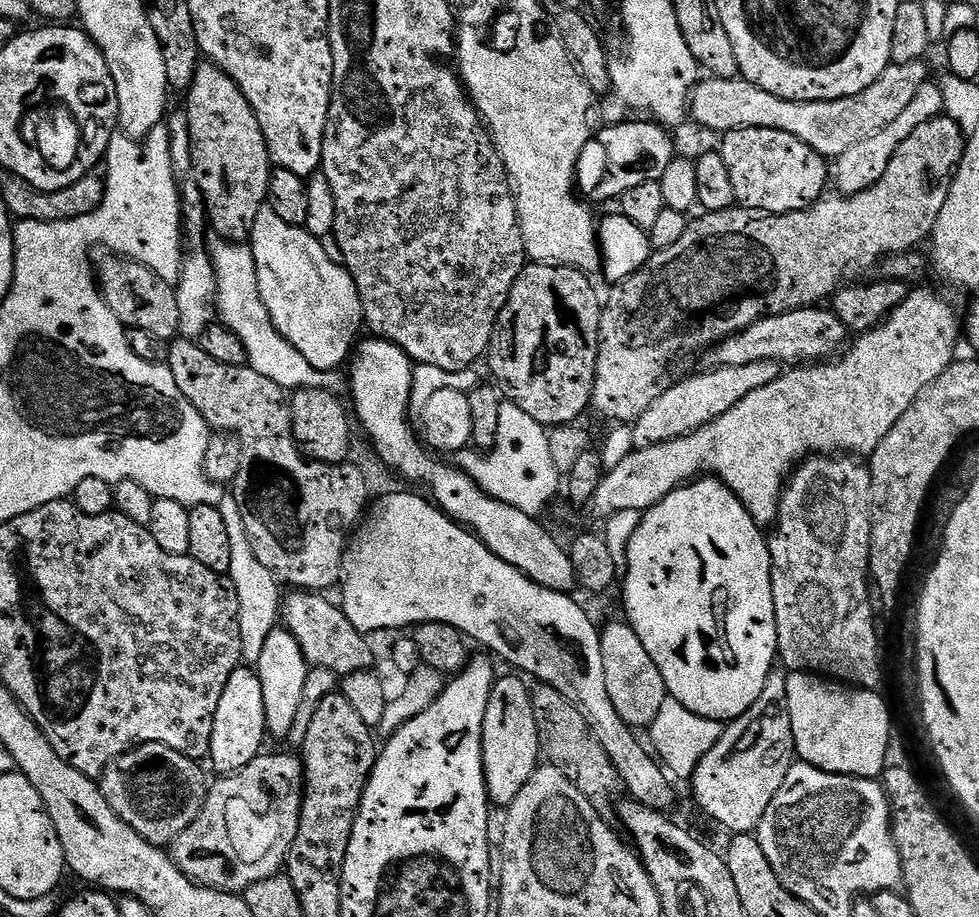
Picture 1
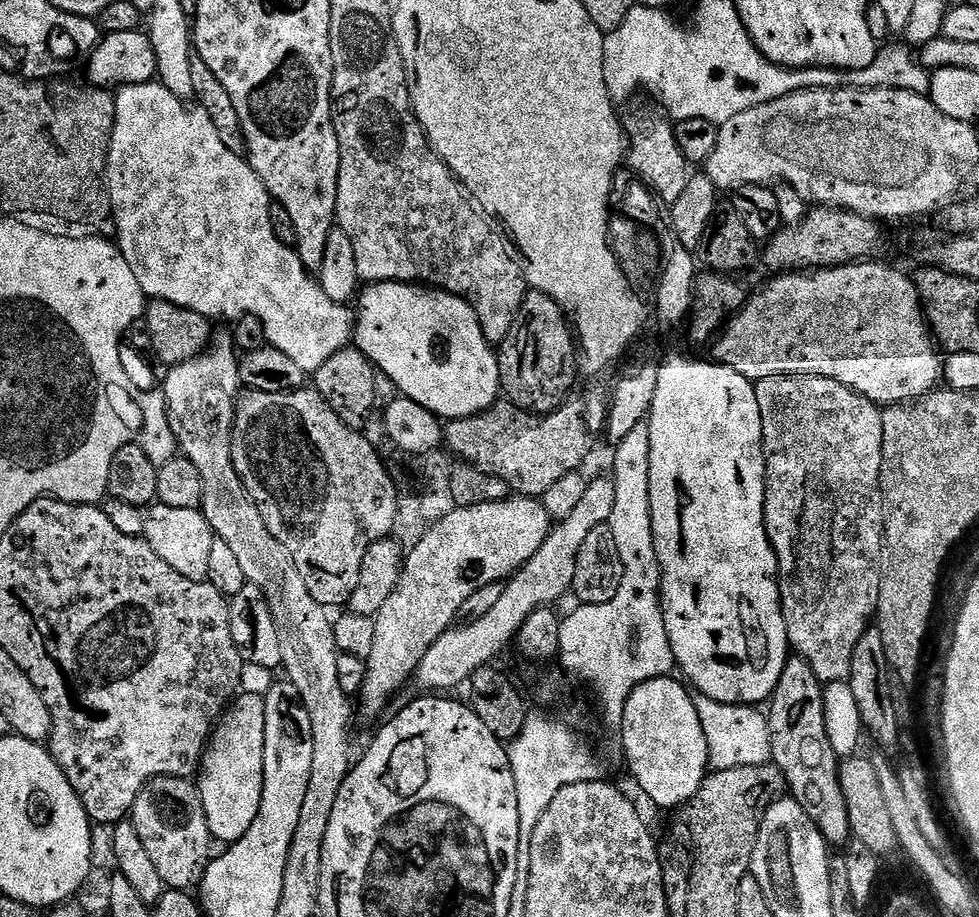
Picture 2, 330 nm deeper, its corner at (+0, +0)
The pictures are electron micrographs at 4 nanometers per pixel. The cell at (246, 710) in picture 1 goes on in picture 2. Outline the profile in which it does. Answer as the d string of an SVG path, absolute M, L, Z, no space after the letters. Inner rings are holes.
M240 694L216 721L198 769L198 787L213 841L234 844L250 830L262 806L266 754L266 702L258 694Z

